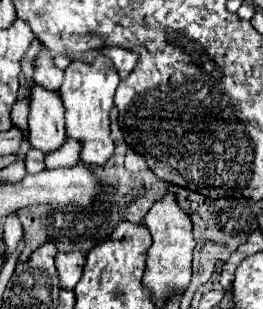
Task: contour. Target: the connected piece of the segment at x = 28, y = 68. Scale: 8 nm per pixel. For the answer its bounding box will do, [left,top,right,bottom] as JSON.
[22,39,42,99]

